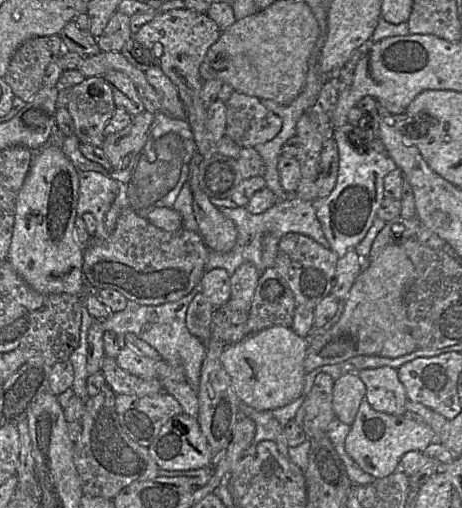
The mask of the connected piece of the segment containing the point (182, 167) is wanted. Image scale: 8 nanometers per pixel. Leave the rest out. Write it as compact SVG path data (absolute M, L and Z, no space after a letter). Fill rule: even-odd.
M163 111L155 113L145 145L131 155L128 166L107 171L99 163L87 159L79 149L76 136L63 138L61 149L75 166L79 176L77 216L90 212L97 221L93 239L105 239L115 228L123 209L143 215L159 207L173 207L175 200L188 181L189 165L199 156L193 133L185 118L173 118Z

